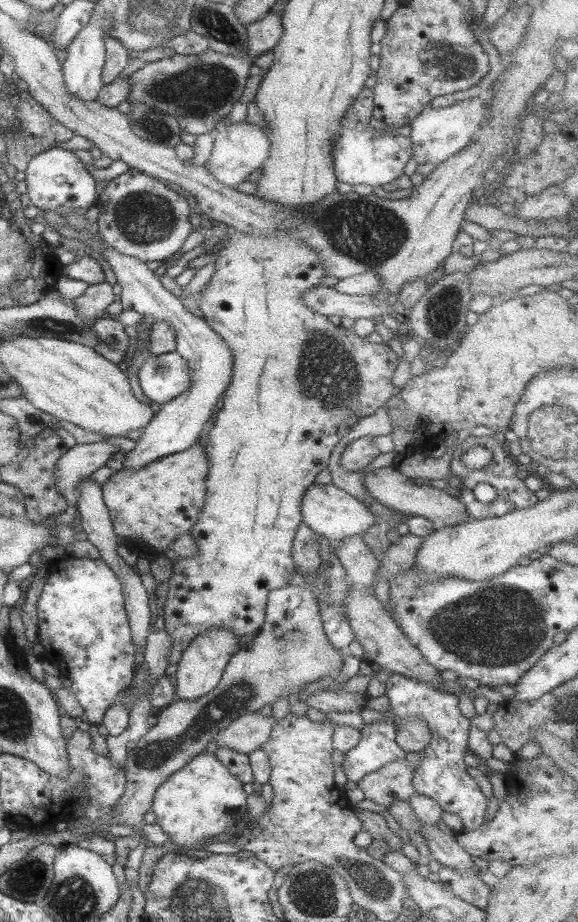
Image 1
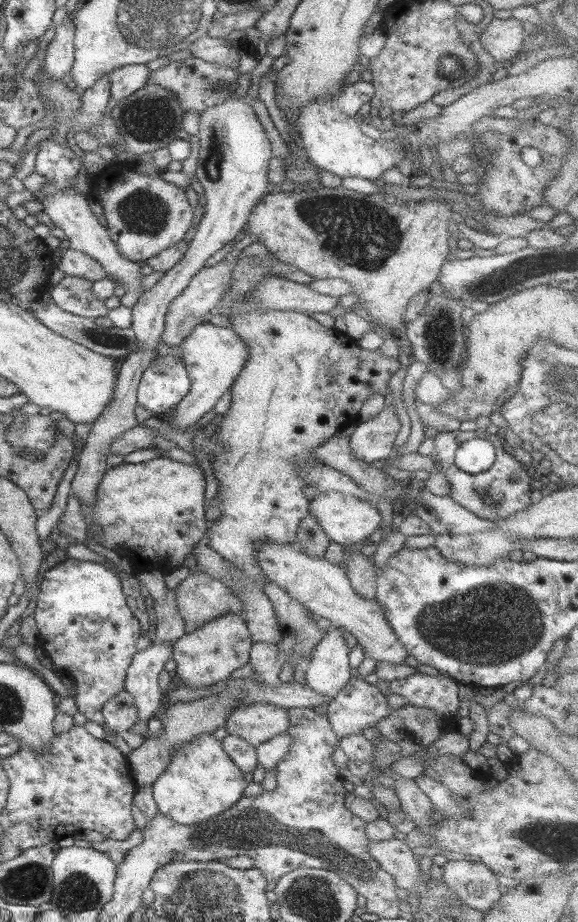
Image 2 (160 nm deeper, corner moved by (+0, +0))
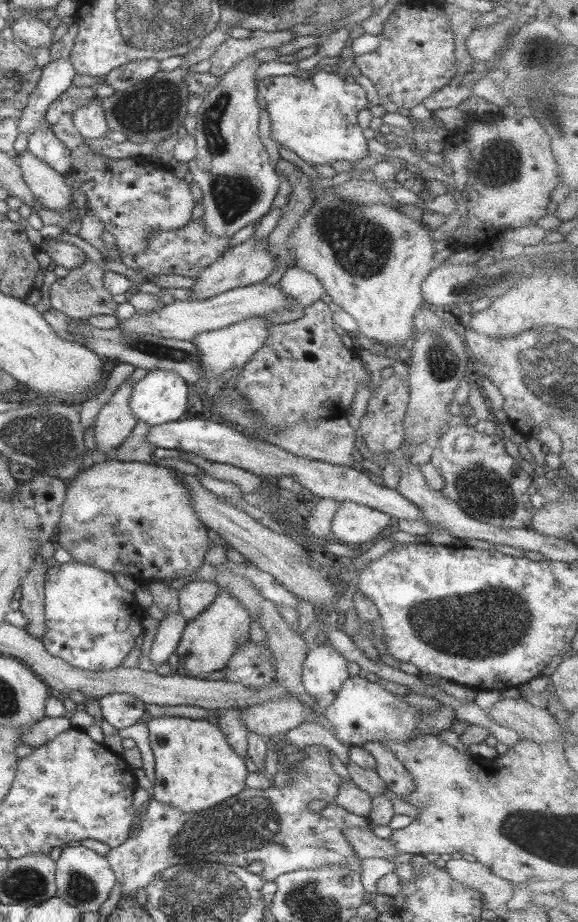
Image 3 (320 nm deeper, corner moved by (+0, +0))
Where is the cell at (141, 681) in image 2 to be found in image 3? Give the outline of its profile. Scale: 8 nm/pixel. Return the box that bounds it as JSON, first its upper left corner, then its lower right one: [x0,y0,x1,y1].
[148,610,187,668]

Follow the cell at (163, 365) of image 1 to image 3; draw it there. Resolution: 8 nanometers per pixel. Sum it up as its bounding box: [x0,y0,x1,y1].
[129,370,192,427]

